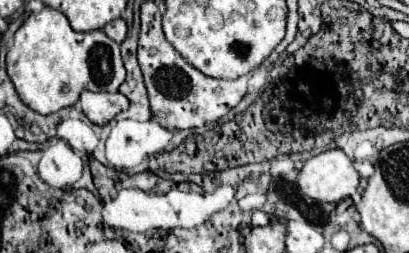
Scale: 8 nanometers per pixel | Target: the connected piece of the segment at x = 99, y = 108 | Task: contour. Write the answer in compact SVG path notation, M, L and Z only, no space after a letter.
M82 92L80 96L82 112L90 118L94 124L108 124L118 112L126 110L130 106L128 98L122 92Z

